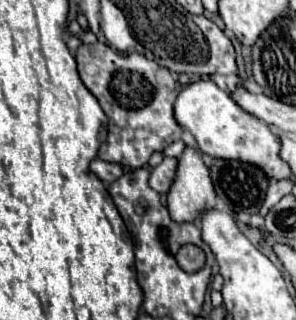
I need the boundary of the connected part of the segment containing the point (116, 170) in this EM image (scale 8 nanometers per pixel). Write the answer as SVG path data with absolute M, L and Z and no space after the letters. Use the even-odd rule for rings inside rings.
M95 158L91 162L91 172L95 176L99 176L103 182L115 182L115 180L119 180L119 176L123 176L123 168L119 164L111 164L111 162L105 162L99 158Z

